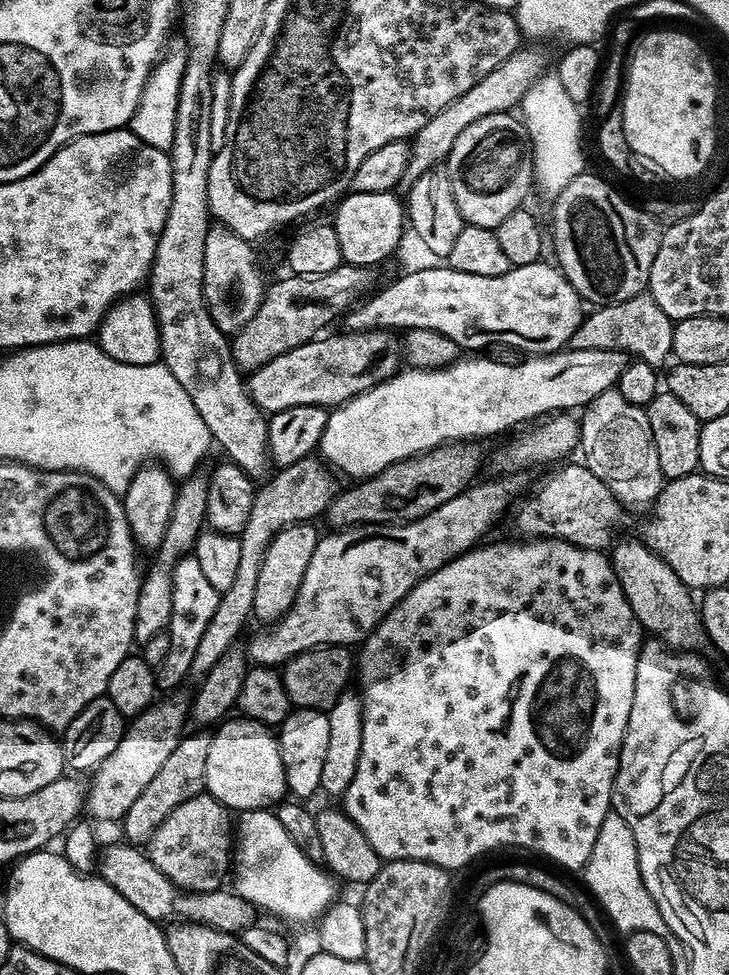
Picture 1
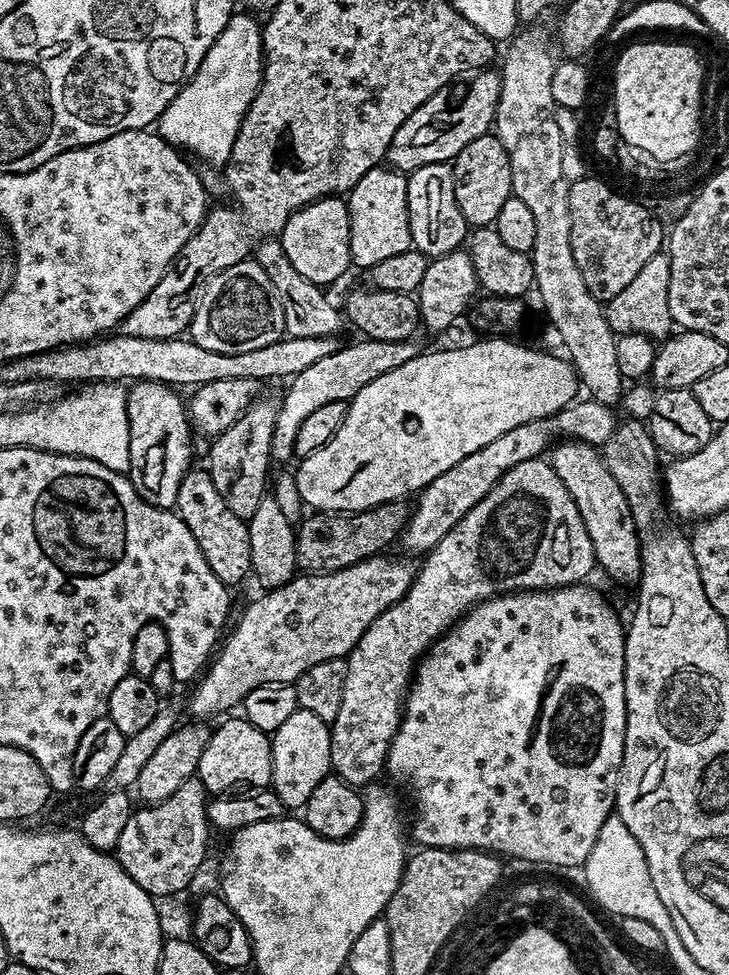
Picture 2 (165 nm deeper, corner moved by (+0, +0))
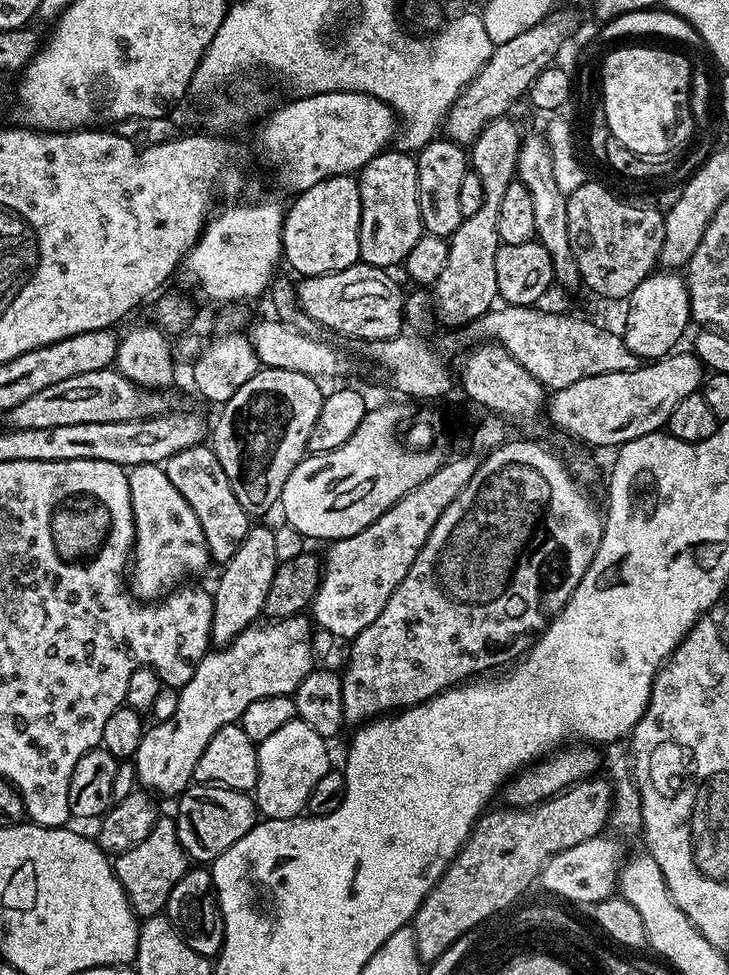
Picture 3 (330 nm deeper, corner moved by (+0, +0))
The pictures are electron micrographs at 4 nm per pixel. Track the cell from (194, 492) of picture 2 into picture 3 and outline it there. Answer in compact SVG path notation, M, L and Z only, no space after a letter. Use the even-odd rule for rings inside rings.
M202 443L190 446L190 450L178 450L178 454L165 460L162 467L166 478L174 482L178 494L182 494L190 510L194 510L194 518L198 518L198 526L202 526L202 534L206 534L209 557L215 563L217 560L217 565L225 565L246 538L250 517L246 510L242 510L238 498L234 498L230 478L226 478L226 470L222 470L222 462L218 462L207 443Z

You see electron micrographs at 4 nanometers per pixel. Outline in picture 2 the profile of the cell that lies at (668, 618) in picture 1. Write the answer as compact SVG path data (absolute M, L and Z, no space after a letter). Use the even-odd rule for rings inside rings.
M564 440L557 443L550 452L550 463L554 474L562 478L562 486L574 498L574 506L578 506L578 514L582 518L582 526L586 526L586 534L590 534L590 542L594 546L596 563L599 571L604 571L612 580L620 584L628 584L640 579L640 538L636 530L636 523L630 510L630 502L626 502L626 494L618 482L614 482L614 474L604 465L603 455L593 445L583 444L577 440Z

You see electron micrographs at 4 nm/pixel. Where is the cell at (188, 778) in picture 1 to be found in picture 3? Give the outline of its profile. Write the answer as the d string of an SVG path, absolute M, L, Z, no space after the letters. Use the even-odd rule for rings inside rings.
M161 815L142 842L115 857L114 867L118 882L124 887L137 917L161 915L167 909L170 890L178 886L178 878L182 878L182 874L186 874L190 867L188 855L178 842L175 819L171 815Z

